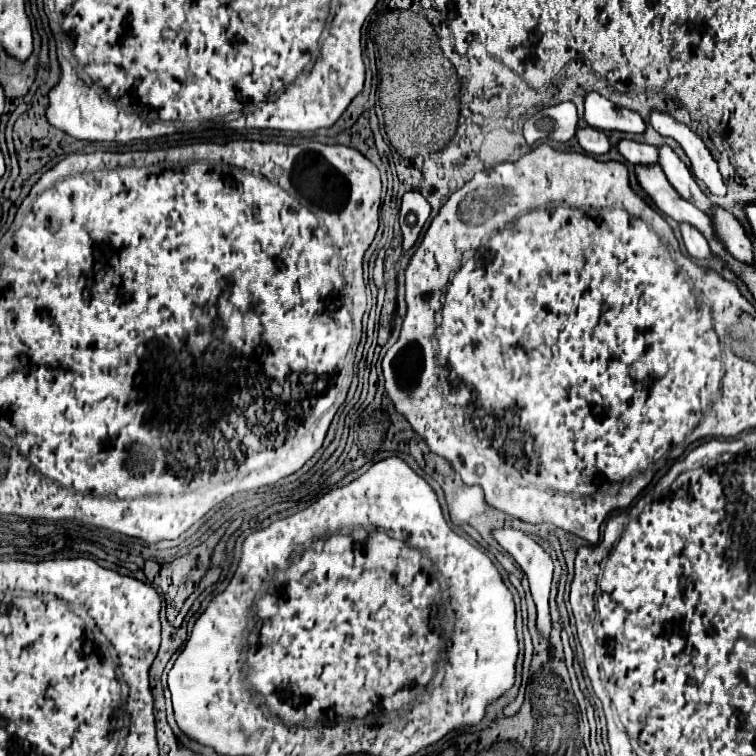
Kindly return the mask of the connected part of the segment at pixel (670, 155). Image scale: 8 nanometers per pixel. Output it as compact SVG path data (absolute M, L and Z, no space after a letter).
M660 146L658 150L660 150L660 166L662 166L668 182L672 182L672 186L676 188L676 192L682 198L686 198L688 202L692 202L696 208L700 208L702 212L714 214L714 204L700 190L694 176L686 168L686 164L674 154L674 150L668 148L668 146Z

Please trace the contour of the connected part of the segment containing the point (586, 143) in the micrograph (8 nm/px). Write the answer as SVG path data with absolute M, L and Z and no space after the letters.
M582 128L576 132L576 138L580 142L580 146L586 150L586 154L592 154L592 156L600 156L600 154L606 154L610 150L610 142L606 138L604 132L596 130L596 128Z

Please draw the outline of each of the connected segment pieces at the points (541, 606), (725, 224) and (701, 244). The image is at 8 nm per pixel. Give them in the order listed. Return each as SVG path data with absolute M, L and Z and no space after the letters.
M496 528L492 530L494 540L520 564L524 570L530 590L538 610L538 632L548 640L550 636L550 612L548 594L552 584L552 558L544 548L526 532L516 528Z
M716 208L712 220L716 220L716 226L720 226L720 238L728 246L728 252L742 262L752 264L754 262L752 236L746 232L746 228L730 212L722 208Z
M680 226L680 232L684 238L684 246L692 258L706 260L712 256L712 252L708 250L708 242L704 242L704 236L700 232L692 230L690 226Z

